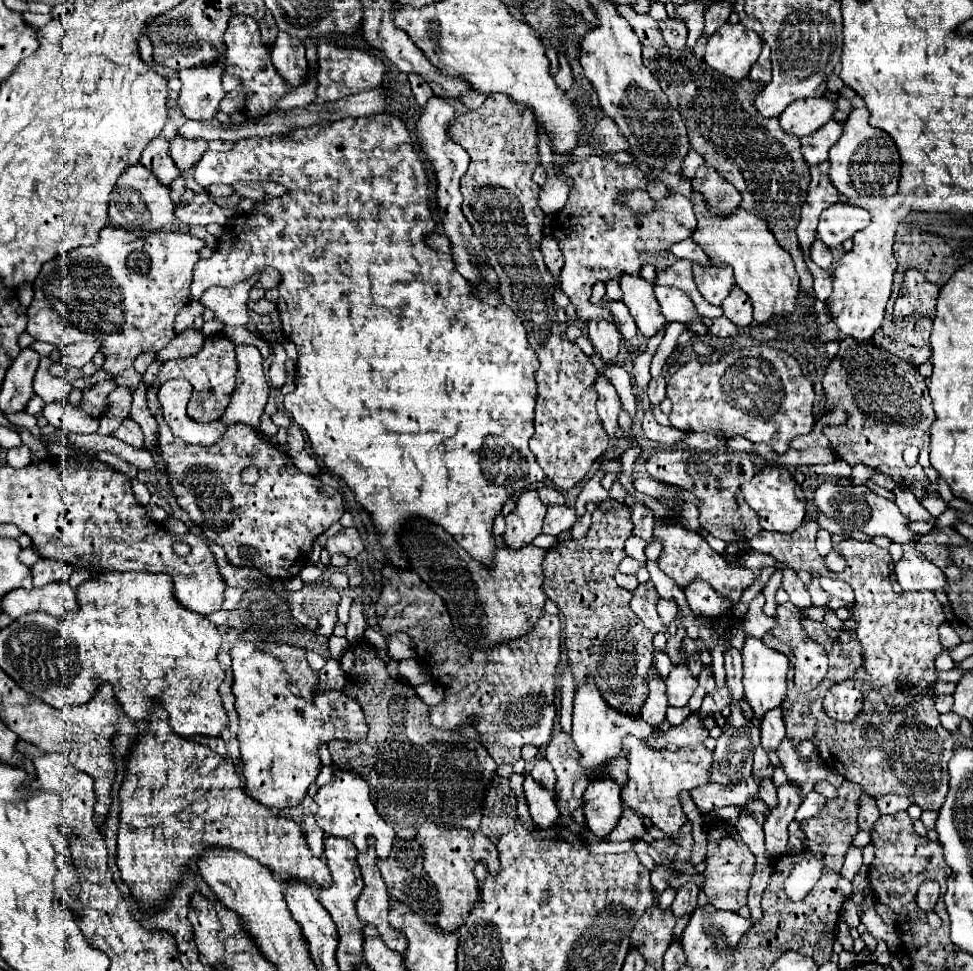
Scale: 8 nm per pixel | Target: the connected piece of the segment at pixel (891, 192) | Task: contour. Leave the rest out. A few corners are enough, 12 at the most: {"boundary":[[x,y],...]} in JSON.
{"boundary":[[855,108],[829,152],[839,194],[895,196],[901,156]]}

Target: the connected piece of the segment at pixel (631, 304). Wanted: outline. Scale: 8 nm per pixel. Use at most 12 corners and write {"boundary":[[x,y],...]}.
{"boundary":[[623,274],[623,302],[645,338],[667,322],[653,282]]}

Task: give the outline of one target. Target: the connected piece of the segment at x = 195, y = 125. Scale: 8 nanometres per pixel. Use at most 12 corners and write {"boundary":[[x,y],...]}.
{"boundary":[[187,122],[179,134],[189,140],[203,138],[201,122]]}

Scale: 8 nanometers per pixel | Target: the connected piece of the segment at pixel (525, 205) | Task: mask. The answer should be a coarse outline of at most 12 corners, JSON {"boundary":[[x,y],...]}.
{"boundary":[[491,94],[449,126],[463,214],[539,356],[529,448],[557,488],[609,446],[595,366],[537,250],[529,108]]}

